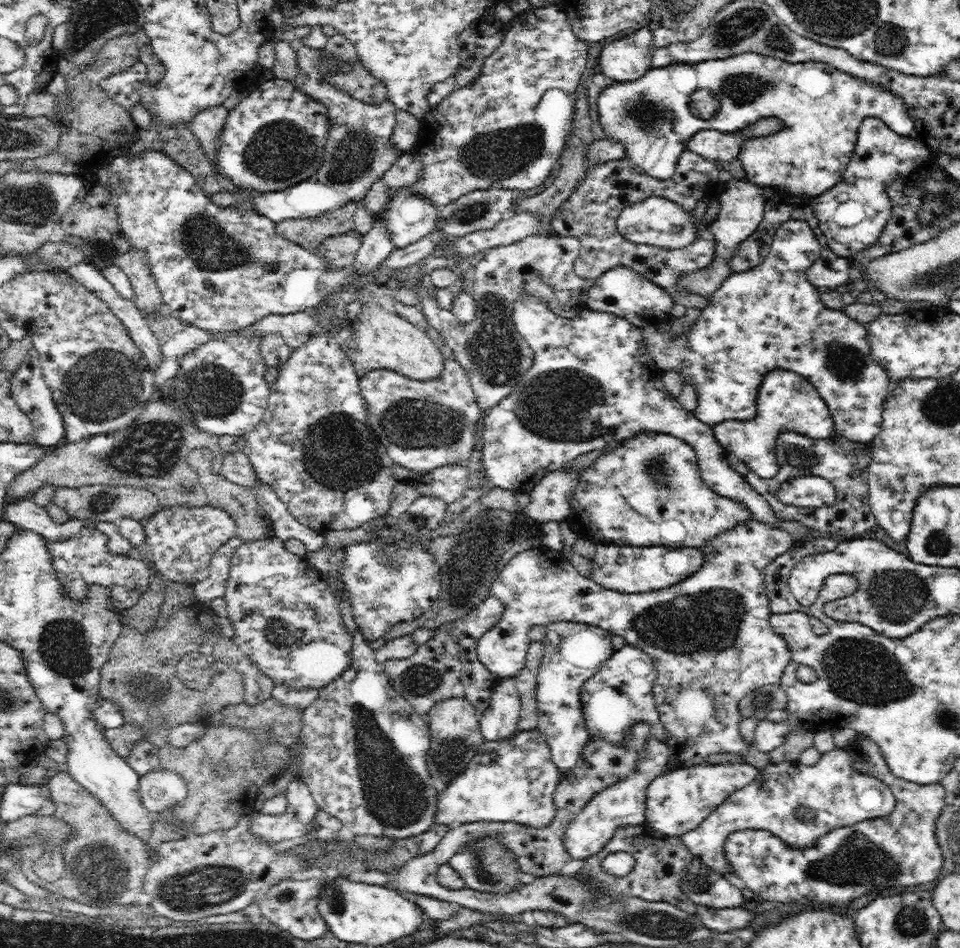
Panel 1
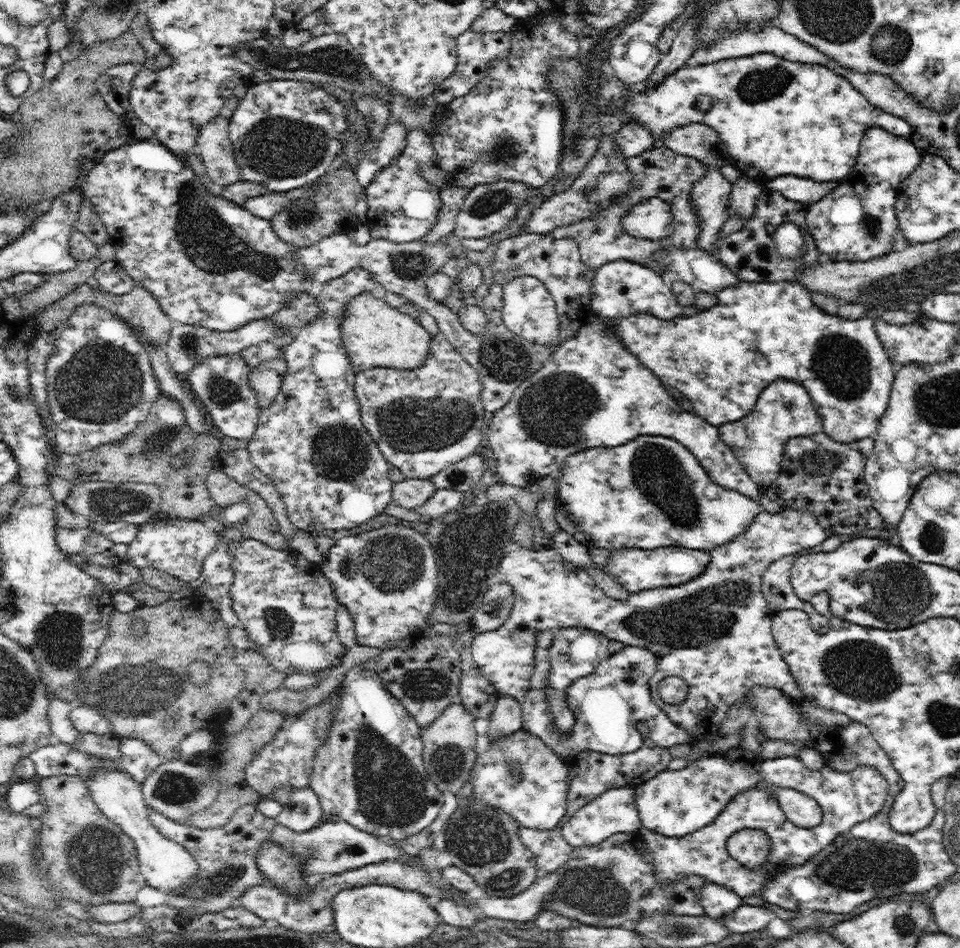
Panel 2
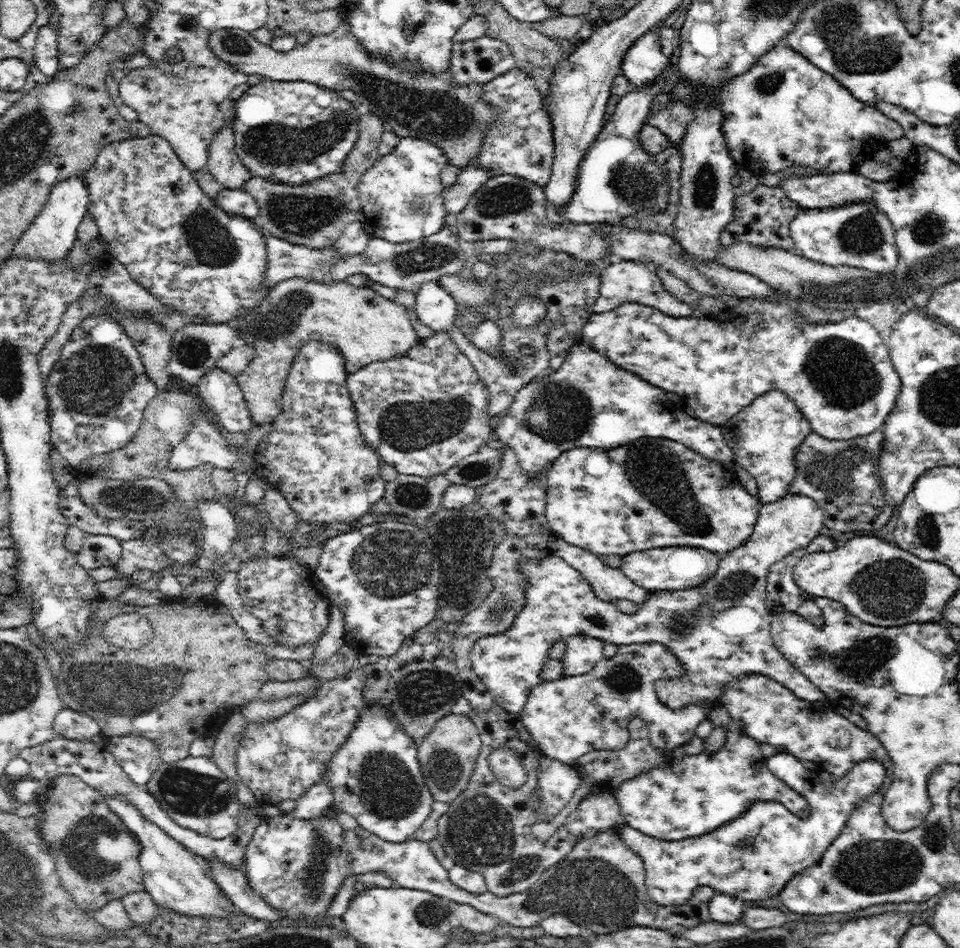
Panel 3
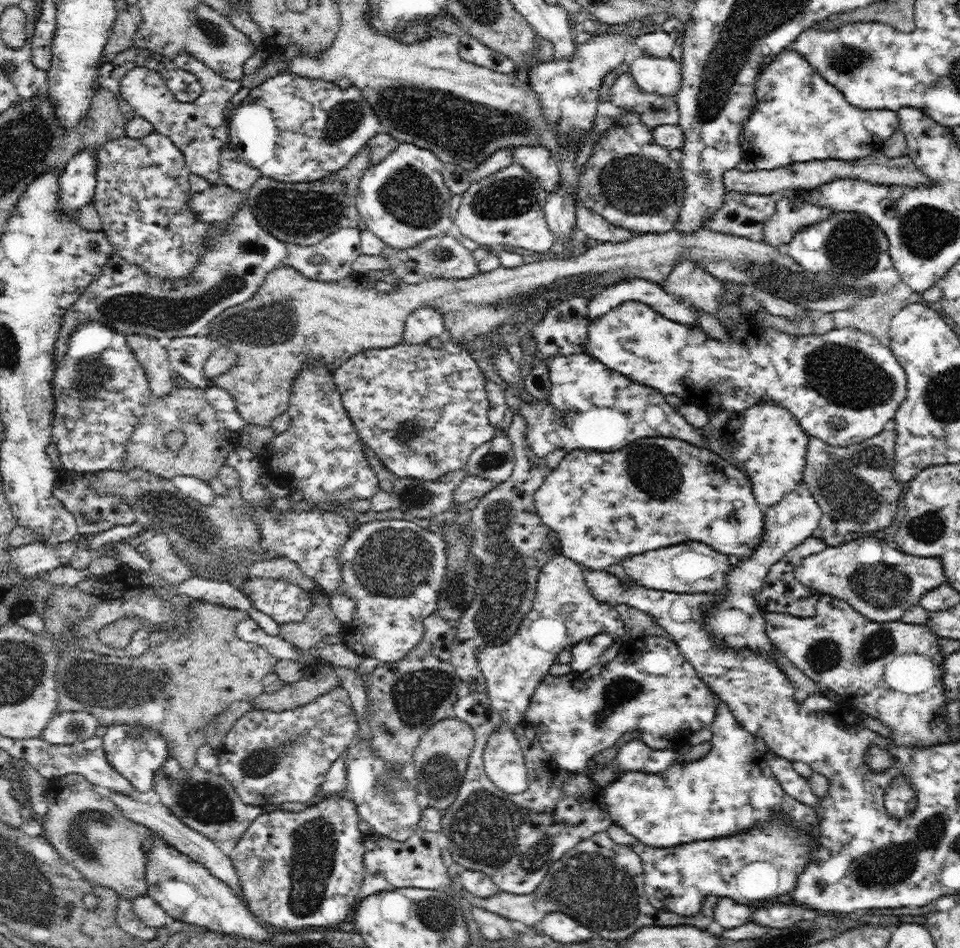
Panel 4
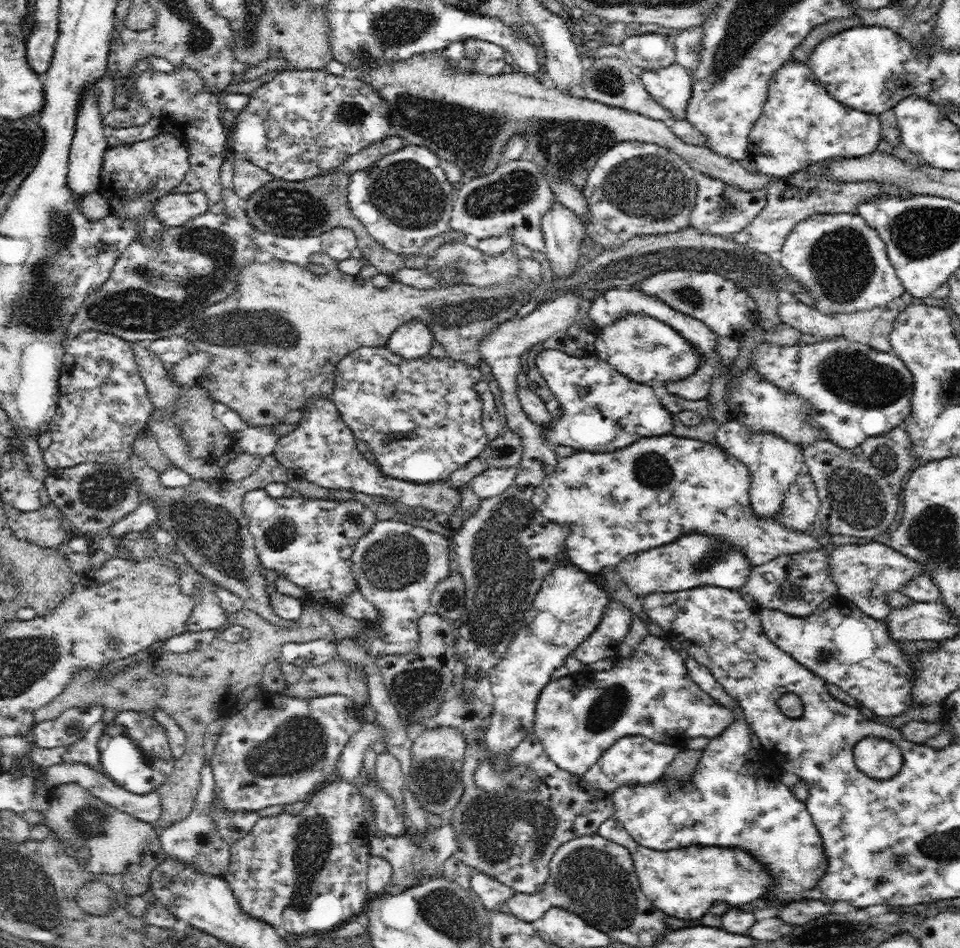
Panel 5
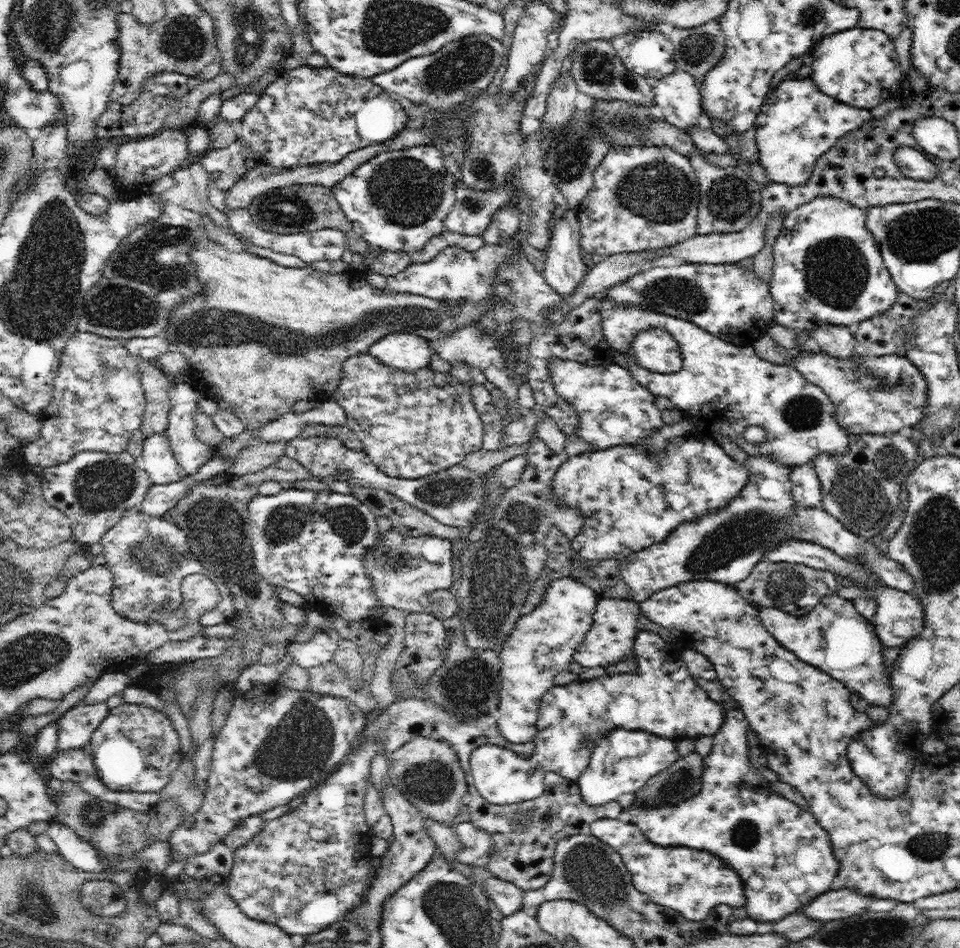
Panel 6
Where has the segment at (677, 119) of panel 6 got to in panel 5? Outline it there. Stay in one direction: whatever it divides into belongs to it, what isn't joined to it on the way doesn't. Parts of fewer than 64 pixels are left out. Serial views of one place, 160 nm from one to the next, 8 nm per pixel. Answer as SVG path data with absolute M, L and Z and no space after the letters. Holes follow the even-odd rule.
M676 60L666 68L642 71L639 76L645 90L656 102L670 110L670 116L685 114L691 97L692 72Z

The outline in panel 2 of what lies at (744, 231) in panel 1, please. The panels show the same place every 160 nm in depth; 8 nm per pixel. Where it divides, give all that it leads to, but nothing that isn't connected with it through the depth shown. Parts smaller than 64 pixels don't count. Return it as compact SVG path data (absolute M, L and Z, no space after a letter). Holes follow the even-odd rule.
M740 177L733 183L730 198L727 202L728 216L741 216L747 221L748 218L752 218L754 210L756 210L756 202L758 202L758 196L762 194L762 190L765 188L765 183L755 181L748 177Z

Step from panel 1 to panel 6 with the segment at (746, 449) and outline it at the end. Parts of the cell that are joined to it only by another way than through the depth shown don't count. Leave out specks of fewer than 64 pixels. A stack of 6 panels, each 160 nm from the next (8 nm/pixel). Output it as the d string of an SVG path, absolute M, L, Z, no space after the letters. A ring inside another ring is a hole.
M722 435L717 442L736 462L745 464L749 469L748 483L745 488L732 498L722 510L716 510L714 514L706 514L692 522L682 522L678 528L674 528L669 536L662 542L650 545L638 552L630 553L620 563L620 572L623 581L630 586L631 598L637 603L644 602L654 592L676 586L680 582L690 580L714 580L728 585L744 580L752 572L752 569L765 558L767 550L784 541L804 540L818 543L822 547L832 549L839 557L852 556L861 561L862 565L876 577L876 579L890 588L911 592L914 590L914 577L904 569L899 562L886 555L881 546L874 546L864 538L846 530L840 520L828 514L821 505L820 507L804 508L798 506L791 495L791 481L789 475L792 467L786 466L780 461L768 455L750 456L742 451L728 435Z

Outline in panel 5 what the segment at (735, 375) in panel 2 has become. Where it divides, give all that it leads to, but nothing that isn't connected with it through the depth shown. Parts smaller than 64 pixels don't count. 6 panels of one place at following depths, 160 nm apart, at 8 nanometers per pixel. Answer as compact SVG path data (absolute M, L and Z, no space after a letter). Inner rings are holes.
M626 313L599 329L594 347L598 357L618 373L652 388L685 380L701 368L701 356L672 325L642 313ZM845 337L818 340L813 344L796 343L794 346L775 346L770 342L758 343L752 354L751 366L766 381L782 392L793 392L806 398L812 407L810 424L821 428L828 441L845 449L853 449L866 438L903 427L912 412L914 377L904 362L892 352L879 352L866 343L849 342Z

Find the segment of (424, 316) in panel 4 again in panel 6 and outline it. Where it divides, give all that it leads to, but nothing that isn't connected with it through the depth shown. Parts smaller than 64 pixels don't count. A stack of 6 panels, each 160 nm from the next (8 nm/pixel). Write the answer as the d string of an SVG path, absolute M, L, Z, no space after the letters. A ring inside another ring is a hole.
M393 332L374 344L368 354L385 366L414 373L430 366L432 351L429 342L414 333Z

